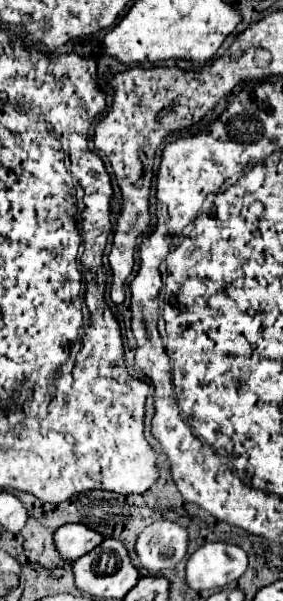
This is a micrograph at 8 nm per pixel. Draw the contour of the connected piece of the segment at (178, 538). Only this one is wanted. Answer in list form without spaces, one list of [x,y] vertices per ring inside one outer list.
[[[157,521],[143,529],[135,543],[135,551],[151,573],[173,569],[187,553],[189,533],[183,525],[173,521]]]

